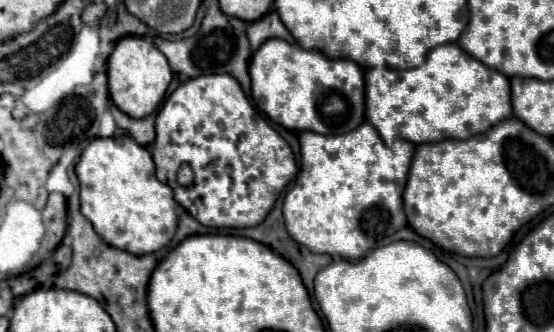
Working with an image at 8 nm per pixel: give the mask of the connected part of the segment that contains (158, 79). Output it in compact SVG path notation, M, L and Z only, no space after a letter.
M124 37L116 43L110 59L108 59L108 87L110 99L120 111L128 111L128 115L150 115L162 103L166 89L172 81L172 69L164 53L144 37Z

